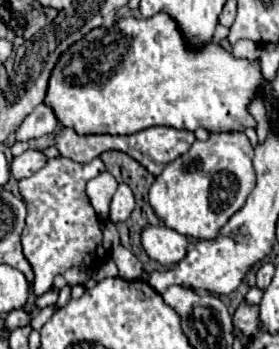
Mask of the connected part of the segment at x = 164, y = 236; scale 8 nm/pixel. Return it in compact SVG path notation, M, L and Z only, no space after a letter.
M146 225L142 229L140 241L148 257L162 265L174 265L176 261L180 261L180 257L184 257L190 245L186 235L180 235L174 229L164 227L164 225L162 227Z

